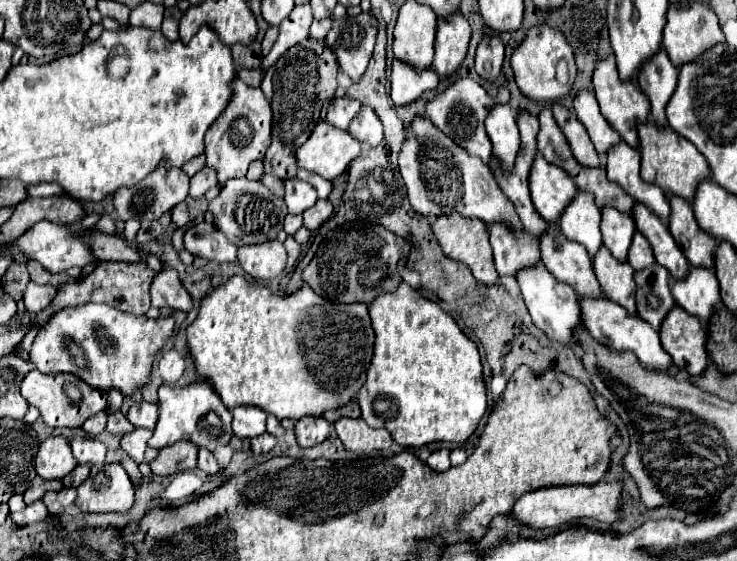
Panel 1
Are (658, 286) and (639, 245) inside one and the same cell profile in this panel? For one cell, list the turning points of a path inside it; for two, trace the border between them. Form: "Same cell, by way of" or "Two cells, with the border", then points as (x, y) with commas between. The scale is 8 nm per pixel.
Two cells, with the border (635, 271), (645, 269), (646, 267), (649, 267), (650, 265), (652, 265), (652, 263), (655, 262)

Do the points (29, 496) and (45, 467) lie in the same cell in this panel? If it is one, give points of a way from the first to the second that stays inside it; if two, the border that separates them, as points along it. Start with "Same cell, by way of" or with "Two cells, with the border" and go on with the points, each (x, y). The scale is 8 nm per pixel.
Two cells, with the border (37, 476), (40, 476), (42, 477), (42, 479), (47, 480), (62, 480)

